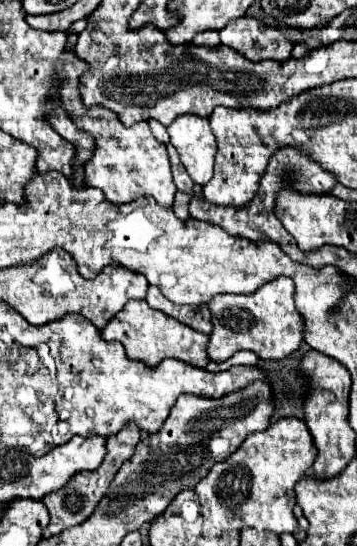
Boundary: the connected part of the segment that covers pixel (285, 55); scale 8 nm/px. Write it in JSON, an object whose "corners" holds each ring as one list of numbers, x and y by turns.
{"corners":[[241,17,233,19,227,27,219,31,221,43,235,49,243,57,247,57,253,63,259,61,285,61,291,57,291,41,277,31,275,27,267,27,265,23,251,19,251,17]]}

